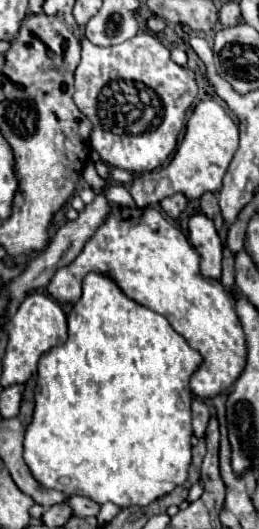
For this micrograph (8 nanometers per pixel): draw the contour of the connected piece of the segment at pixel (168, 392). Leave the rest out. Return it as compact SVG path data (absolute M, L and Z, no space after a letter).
M91 272L85 276L83 280L83 296L79 298L79 302L73 306L73 310L67 316L67 324L69 324L69 338L63 346L55 346L49 352L45 352L41 356L38 363L37 371L37 388L35 388L35 412L33 412L33 420L25 432L25 464L29 466L33 478L43 484L45 488L53 488L59 490L67 496L79 494L79 496L87 496L91 500L95 500L97 504L105 504L105 502L113 502L121 508L127 506L147 506L153 500L157 500L163 494L169 494L175 486L183 484L187 480L187 472L191 466L191 400L193 394L189 390L189 380L193 376L193 372L201 366L203 356L193 350L185 338L181 334L177 334L171 324L167 322L165 316L137 304L135 300L127 298L123 294L123 290L113 282L113 278L105 276L105 274L97 274Z

